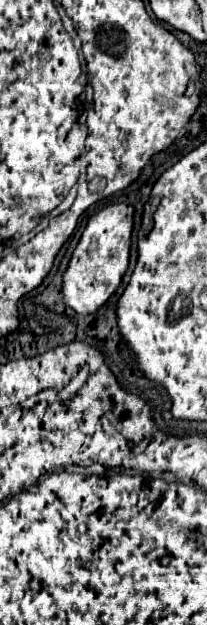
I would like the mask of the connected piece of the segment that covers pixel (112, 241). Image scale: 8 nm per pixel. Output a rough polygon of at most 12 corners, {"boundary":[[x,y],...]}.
{"boundary":[[134,206],[88,220],[64,274],[64,302],[94,314],[130,262]]}

